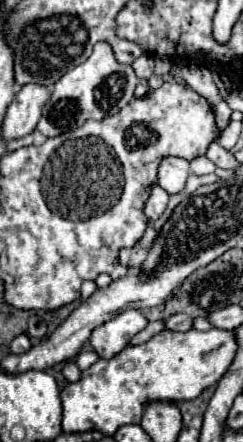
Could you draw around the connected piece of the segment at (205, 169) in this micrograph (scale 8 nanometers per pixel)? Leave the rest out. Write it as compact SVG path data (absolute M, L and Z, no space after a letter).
M196 157L196 159L192 159L190 161L190 169L192 169L192 173L196 173L196 175L206 175L206 173L212 173L214 169L216 169L216 165L208 159L208 157Z

